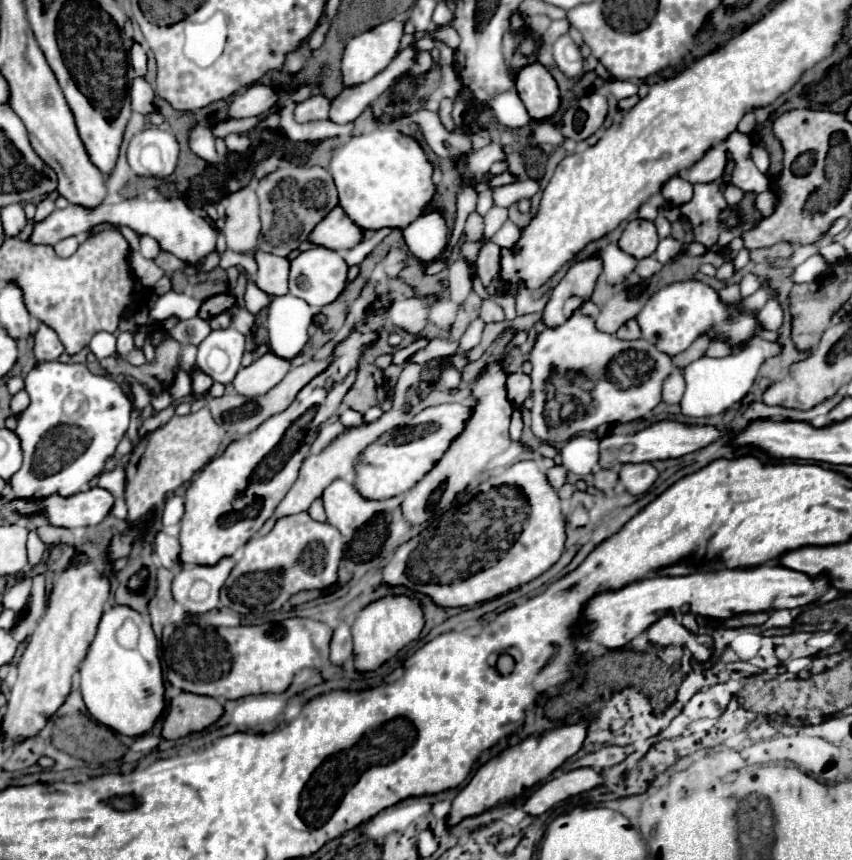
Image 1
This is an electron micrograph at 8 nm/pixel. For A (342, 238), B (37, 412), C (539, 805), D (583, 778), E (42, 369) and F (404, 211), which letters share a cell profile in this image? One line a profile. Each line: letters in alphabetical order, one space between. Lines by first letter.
A
B E
C D
F

